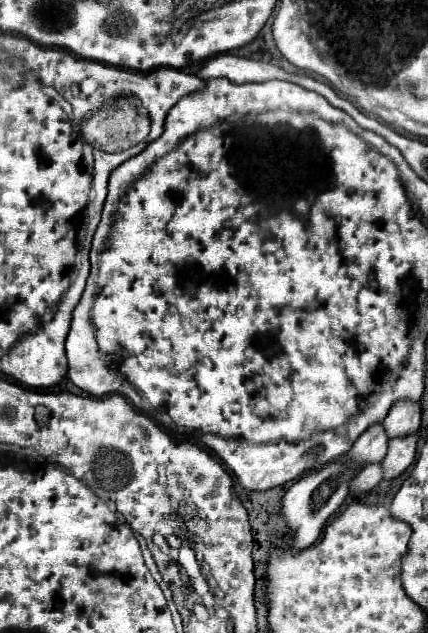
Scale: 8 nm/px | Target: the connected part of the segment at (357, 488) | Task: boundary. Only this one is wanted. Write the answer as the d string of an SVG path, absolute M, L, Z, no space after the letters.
M370 464L364 466L362 472L358 472L350 484L350 492L358 494L358 492L368 492L372 490L378 482L382 480L382 466L380 464Z

